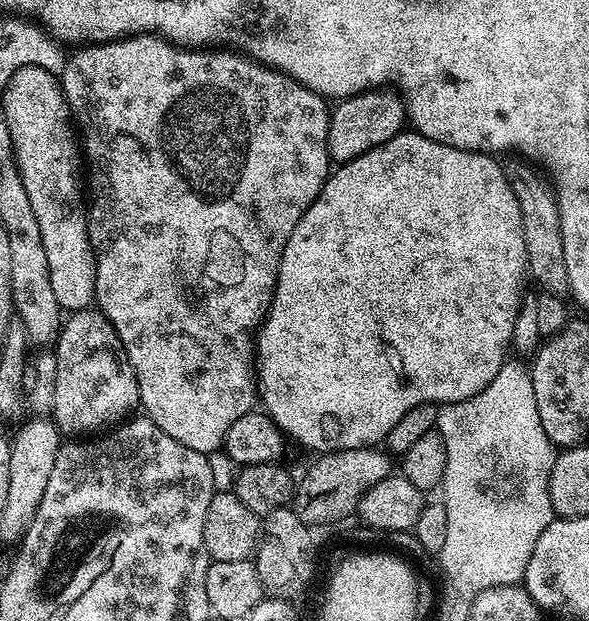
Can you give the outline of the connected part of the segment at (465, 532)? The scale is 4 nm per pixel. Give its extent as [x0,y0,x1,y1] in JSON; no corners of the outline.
[435,361,557,604]

